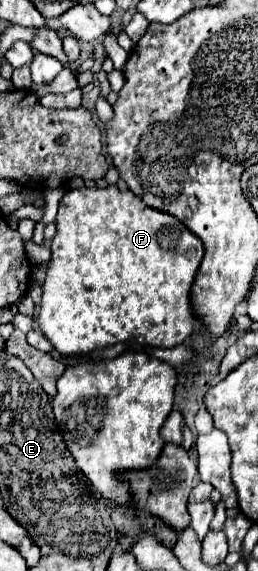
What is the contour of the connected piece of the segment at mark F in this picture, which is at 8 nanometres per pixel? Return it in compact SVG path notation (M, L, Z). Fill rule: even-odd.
M108 185L104 189L100 189L100 187L68 189L62 195L60 205L58 205L56 235L52 239L50 251L52 251L52 257L48 261L46 277L42 283L42 303L40 303L40 311L38 311L38 327L60 355L90 353L94 349L110 347L116 343L138 343L138 345L150 345L150 347L176 347L176 345L184 343L184 339L194 331L194 315L190 309L190 285L192 285L194 275L198 271L198 263L202 261L204 247L176 217L144 205L142 199L136 197L134 193L118 191L116 185Z

